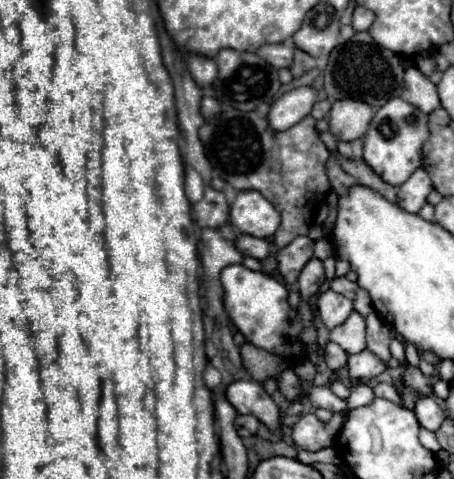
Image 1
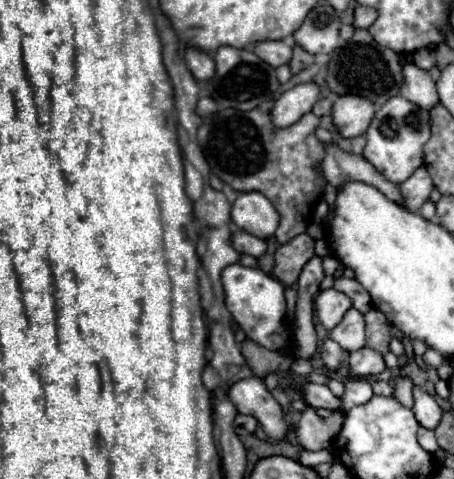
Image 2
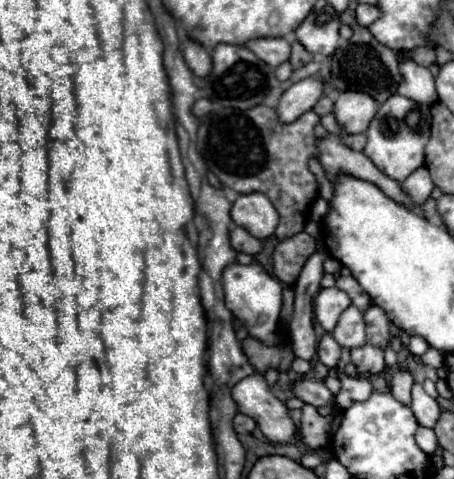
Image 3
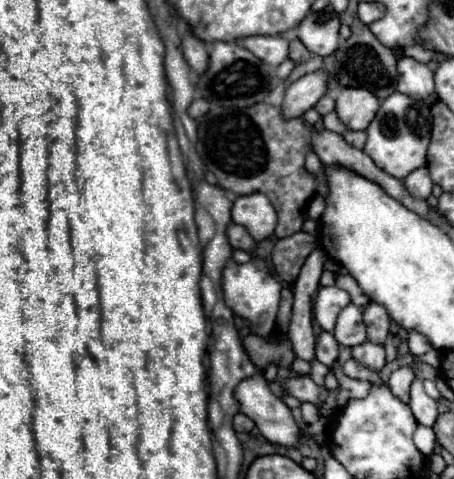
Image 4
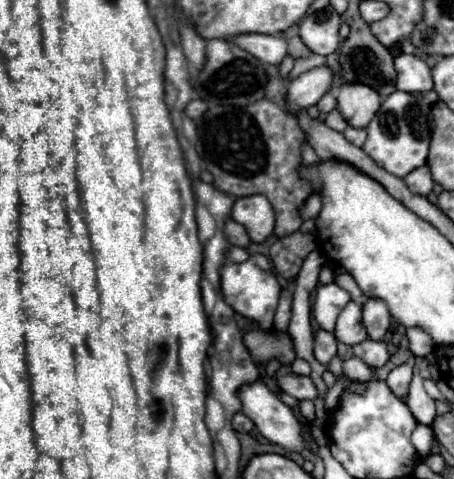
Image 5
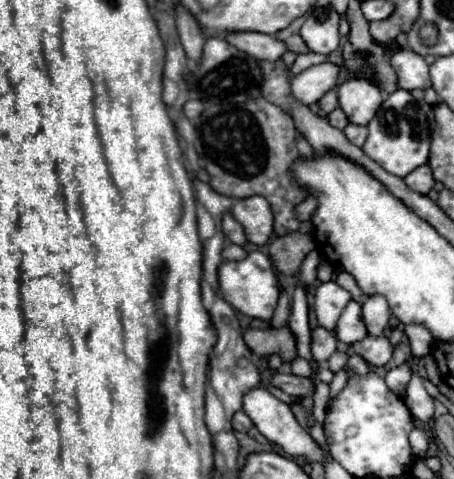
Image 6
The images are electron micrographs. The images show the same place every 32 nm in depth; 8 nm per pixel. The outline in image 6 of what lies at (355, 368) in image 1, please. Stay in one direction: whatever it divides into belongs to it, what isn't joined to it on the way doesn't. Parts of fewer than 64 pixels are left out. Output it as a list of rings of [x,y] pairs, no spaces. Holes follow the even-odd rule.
[[[366,336],[354,344],[354,352],[370,366],[386,366],[392,360],[394,344],[390,344],[386,336]]]

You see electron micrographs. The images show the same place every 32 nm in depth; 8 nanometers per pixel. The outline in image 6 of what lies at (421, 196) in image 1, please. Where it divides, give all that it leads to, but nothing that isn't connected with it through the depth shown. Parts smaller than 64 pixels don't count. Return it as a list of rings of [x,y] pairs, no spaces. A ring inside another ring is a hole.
[[[422,164],[420,168],[416,168],[414,172],[410,172],[404,182],[408,184],[408,188],[412,188],[414,192],[420,192],[420,194],[428,194],[434,186],[434,178],[432,178],[432,170],[428,164]]]

